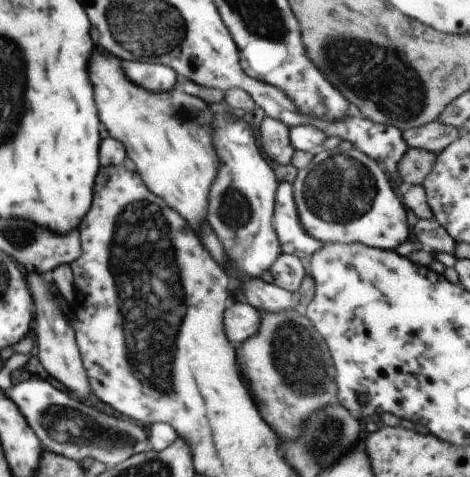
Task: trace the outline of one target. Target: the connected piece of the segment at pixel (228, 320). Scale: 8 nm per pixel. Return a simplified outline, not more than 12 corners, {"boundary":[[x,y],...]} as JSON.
{"boundary":[[247,303],[224,311],[232,343],[256,335],[260,317]]}

